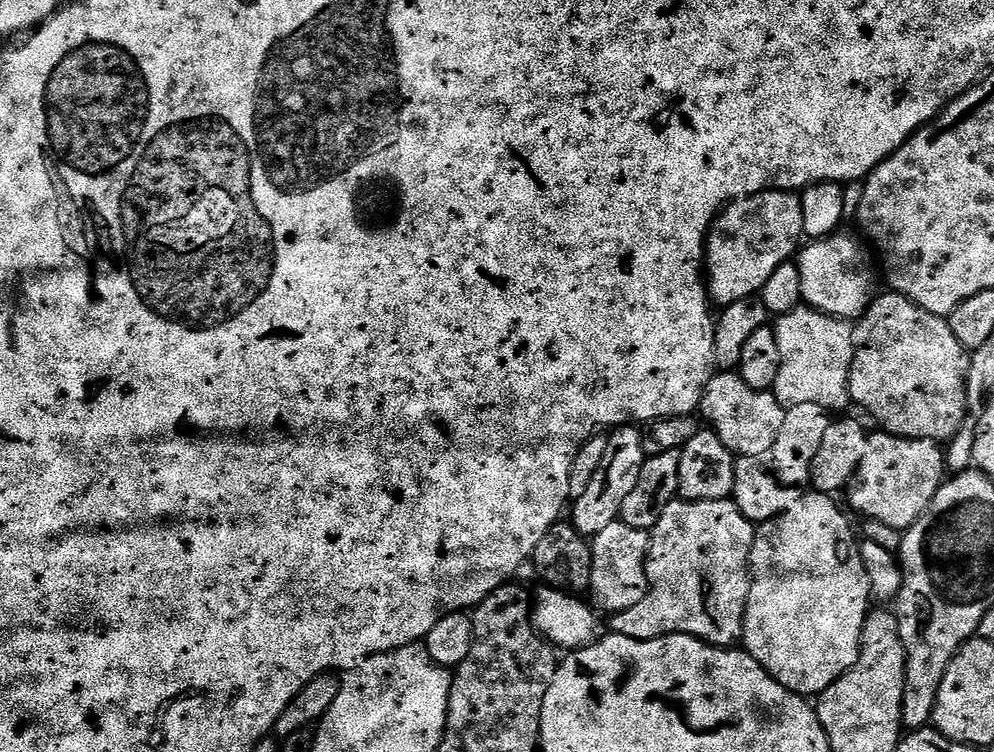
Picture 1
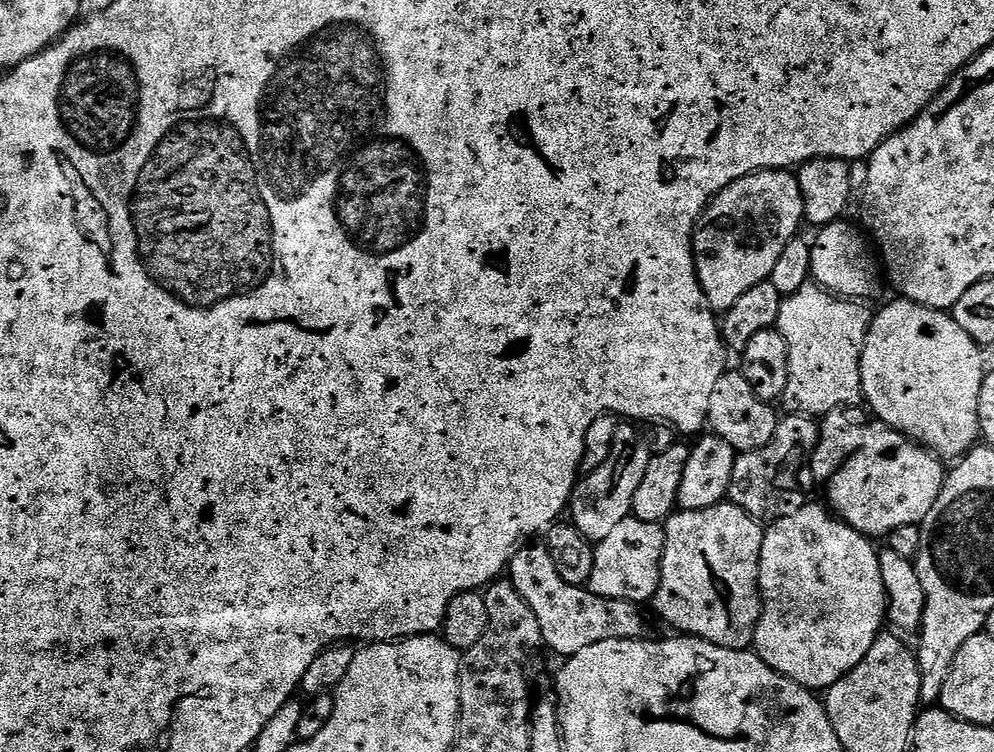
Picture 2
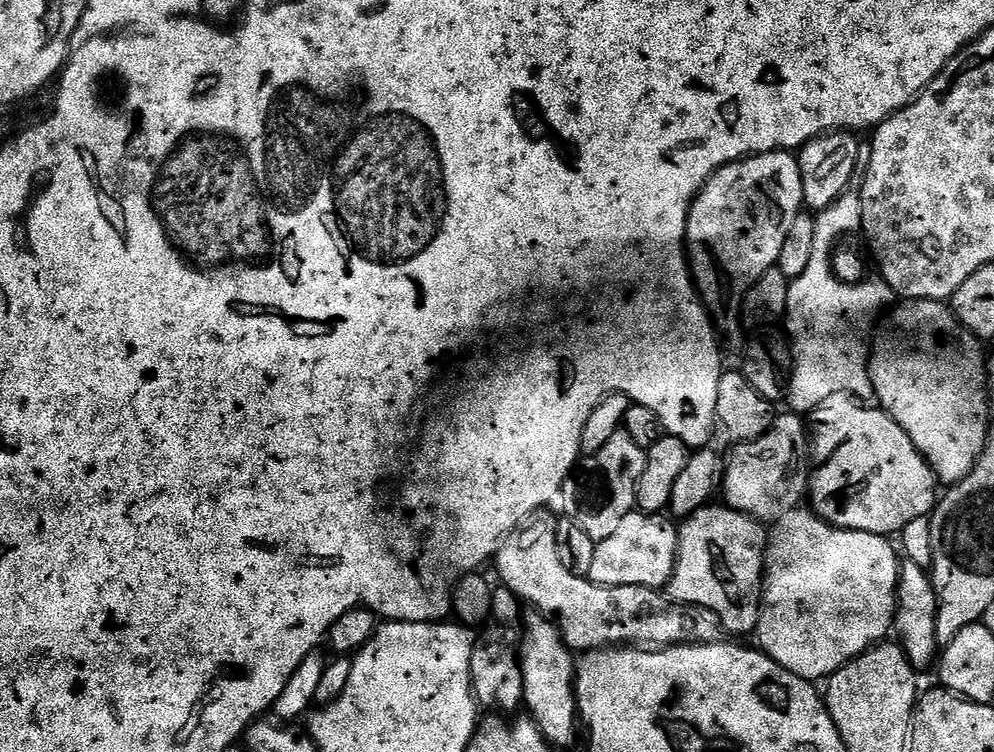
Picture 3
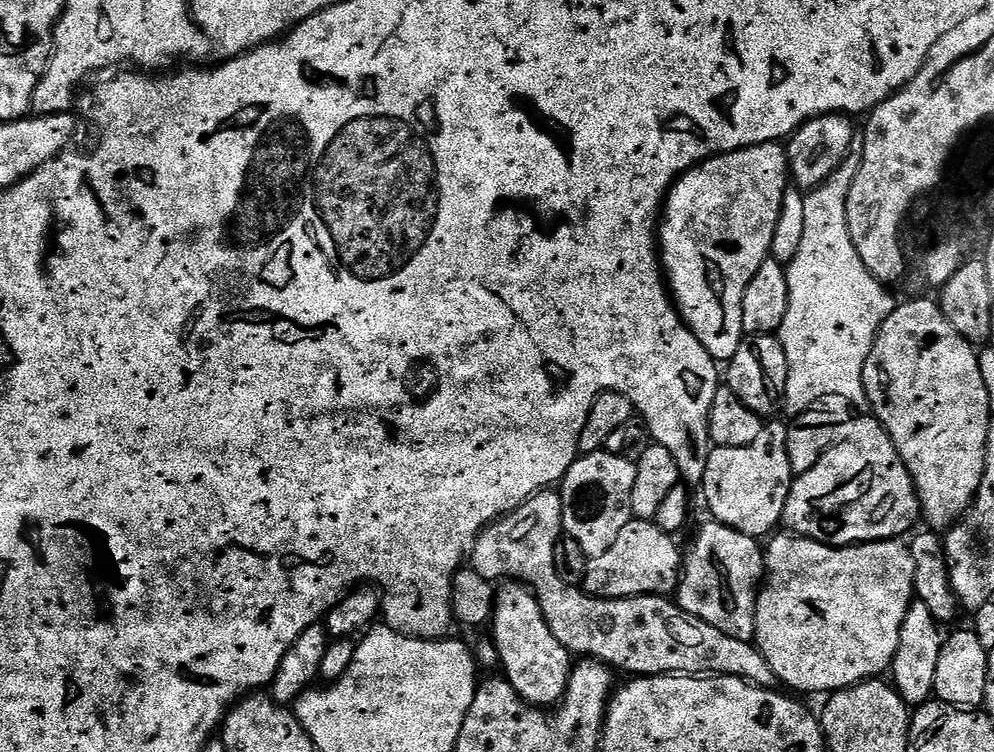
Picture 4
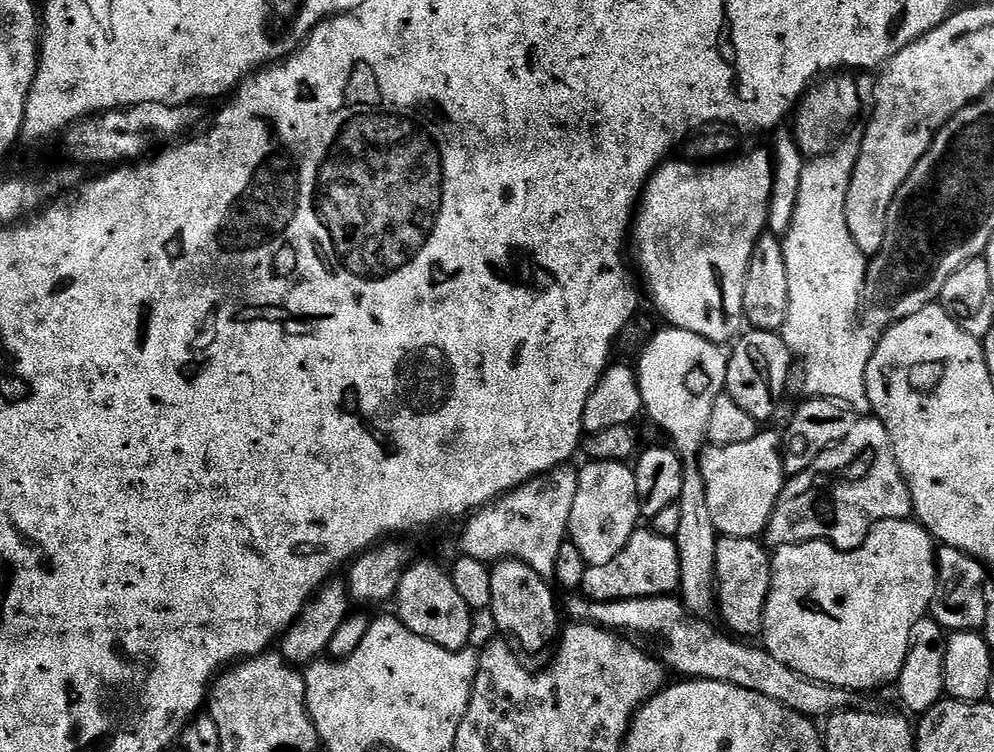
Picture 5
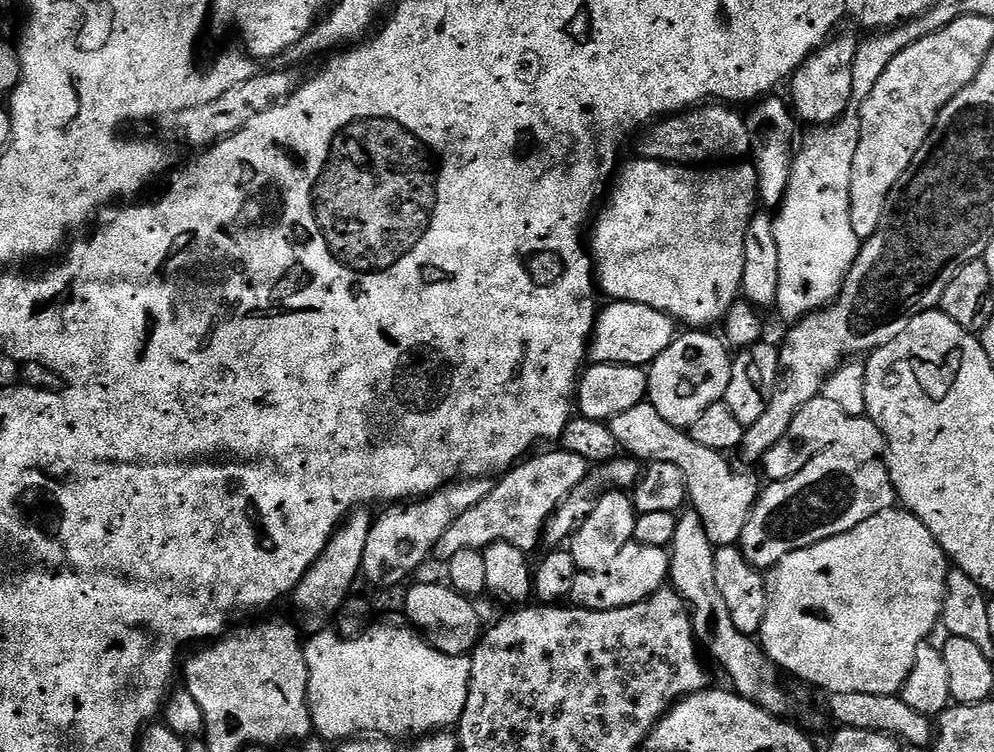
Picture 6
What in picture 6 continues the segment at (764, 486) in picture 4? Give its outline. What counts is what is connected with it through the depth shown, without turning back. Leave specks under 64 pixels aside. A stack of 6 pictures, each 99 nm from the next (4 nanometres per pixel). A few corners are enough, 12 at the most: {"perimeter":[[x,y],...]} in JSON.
{"perimeter":[[650,402],[610,422],[641,462],[673,461],[713,546],[739,545],[762,491]]}

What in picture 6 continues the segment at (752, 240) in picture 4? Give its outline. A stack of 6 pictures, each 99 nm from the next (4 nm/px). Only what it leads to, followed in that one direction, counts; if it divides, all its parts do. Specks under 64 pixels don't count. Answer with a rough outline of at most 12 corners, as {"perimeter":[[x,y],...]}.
{"perimeter":[[636,158],[599,291],[696,330],[741,295],[755,163]]}

